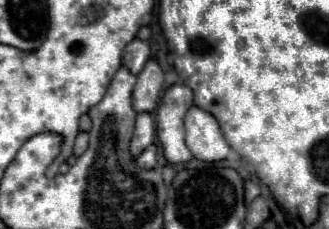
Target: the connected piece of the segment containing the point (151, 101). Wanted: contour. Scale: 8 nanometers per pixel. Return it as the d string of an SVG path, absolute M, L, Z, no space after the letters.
M150 59L138 73L138 81L132 93L132 105L138 113L154 111L162 91L162 83L164 83L164 73L160 65L154 59Z

